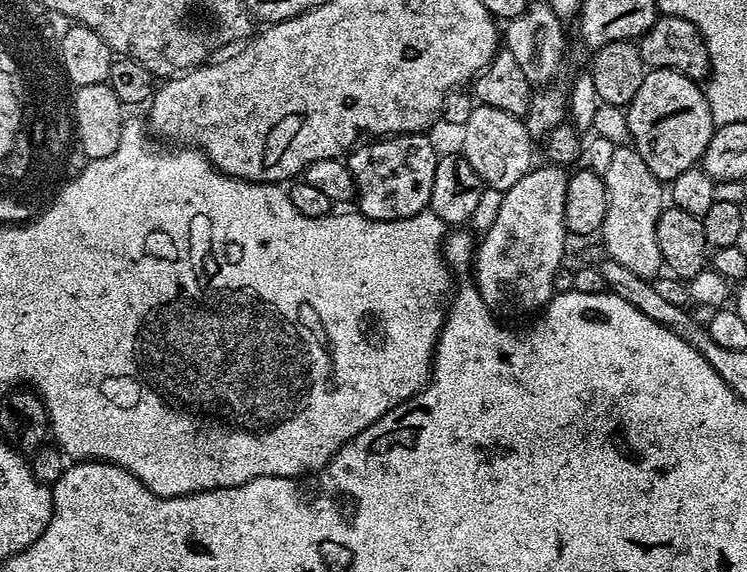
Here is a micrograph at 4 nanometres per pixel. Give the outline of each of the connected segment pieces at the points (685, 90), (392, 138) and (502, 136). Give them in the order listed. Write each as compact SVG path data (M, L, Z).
M653 68L645 71L642 86L638 86L638 94L626 106L629 124L630 144L646 162L650 174L661 182L670 182L682 174L682 170L690 170L701 163L706 146L710 142L714 125L705 89L699 83L674 70Z
M405 132L403 134L389 134L383 138L372 138L347 153L346 163L352 181L356 184L355 203L358 205L360 215L367 220L405 220L414 214L425 211L430 202L430 189L434 187L434 170L438 159L438 151L428 141L427 135L418 132Z
M475 105L470 118L461 129L462 155L473 166L474 172L491 191L504 191L520 181L531 171L534 141L525 128L523 119L507 114L504 110Z

